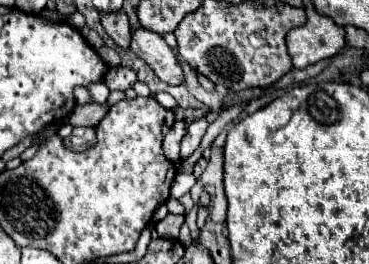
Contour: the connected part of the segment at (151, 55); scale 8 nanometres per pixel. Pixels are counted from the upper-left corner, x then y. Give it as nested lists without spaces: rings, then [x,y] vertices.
[[[144,27],[136,29],[132,33],[136,39],[132,39],[130,49],[144,59],[150,69],[166,83],[182,83],[182,69],[174,57],[174,51],[166,45],[162,35],[156,35],[154,31],[148,31]]]

